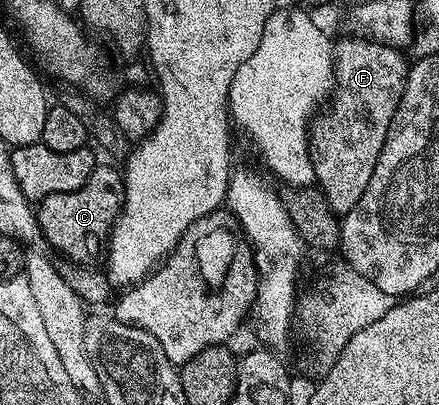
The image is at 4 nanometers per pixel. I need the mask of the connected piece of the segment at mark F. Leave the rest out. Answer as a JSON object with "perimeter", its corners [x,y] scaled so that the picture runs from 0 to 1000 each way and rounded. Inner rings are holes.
{"perimeter":[[[802,84],[795,99],[763,111],[761,215],[743,264],[708,299],[702,388],[718,452],[768,528],[806,519],[806,509],[825,499],[834,459],[843,459],[852,410],[861,410],[888,301],[907,272],[929,200],[934,148],[920,133],[909,119],[863,109],[859,99],[820,84]]]}

